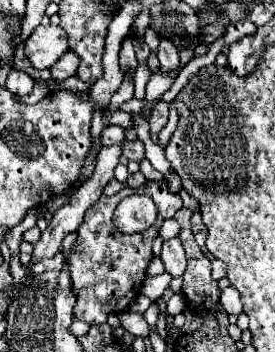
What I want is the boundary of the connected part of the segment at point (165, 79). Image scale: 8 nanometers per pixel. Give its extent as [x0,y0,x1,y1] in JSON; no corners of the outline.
[146,71,176,103]

